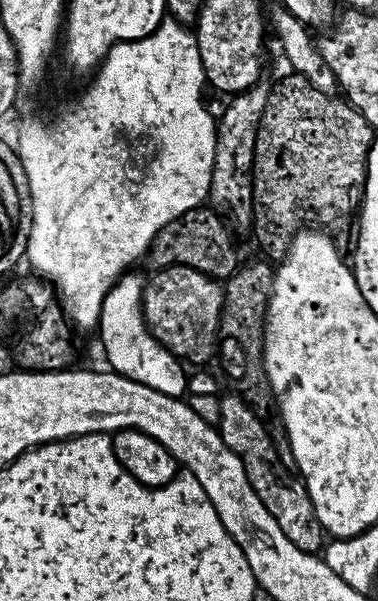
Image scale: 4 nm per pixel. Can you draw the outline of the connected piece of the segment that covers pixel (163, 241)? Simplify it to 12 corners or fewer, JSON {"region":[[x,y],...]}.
{"region":[[210,208],[157,232],[152,267],[226,280],[241,265],[232,227]]}

